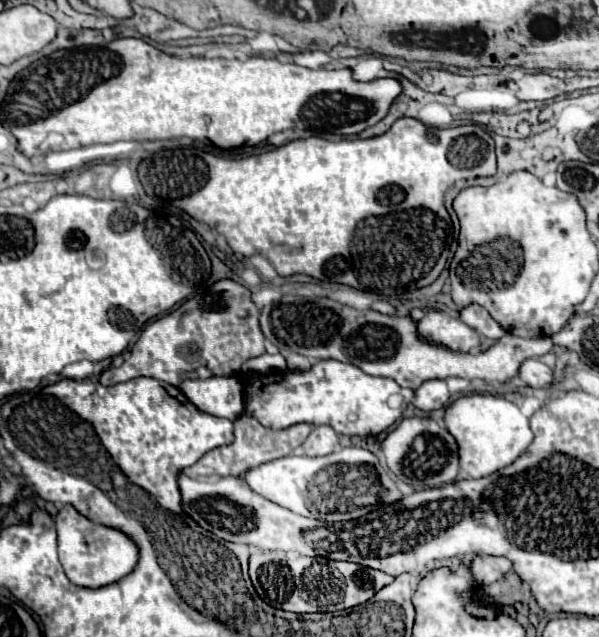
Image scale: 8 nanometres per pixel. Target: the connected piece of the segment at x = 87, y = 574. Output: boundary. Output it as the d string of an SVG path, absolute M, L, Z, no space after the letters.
M69 504L57 512L55 528L57 528L59 560L63 564L67 578L75 586L101 588L101 586L107 586L107 584L121 580L137 566L139 550L137 550L135 542L131 542L119 530L113 530L113 528L89 522L87 518L81 518L81 514Z

